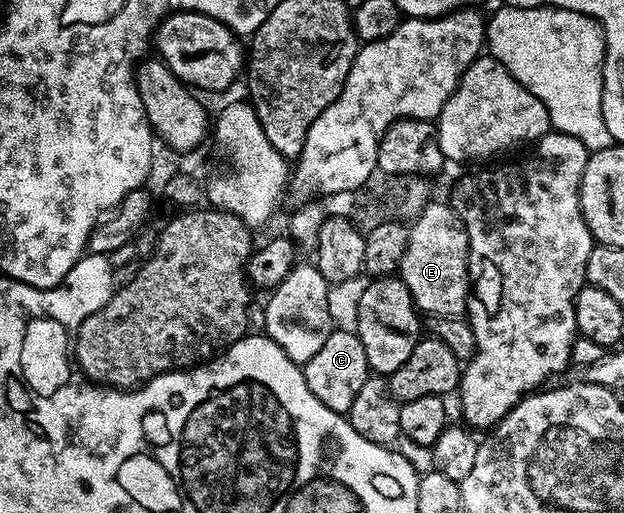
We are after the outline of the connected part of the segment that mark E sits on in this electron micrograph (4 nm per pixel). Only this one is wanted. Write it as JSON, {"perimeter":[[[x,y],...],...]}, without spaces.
{"perimeter":[[[429,202],[411,221],[399,277],[410,290],[417,309],[429,317],[463,317],[468,311],[468,235],[451,203]]]}

